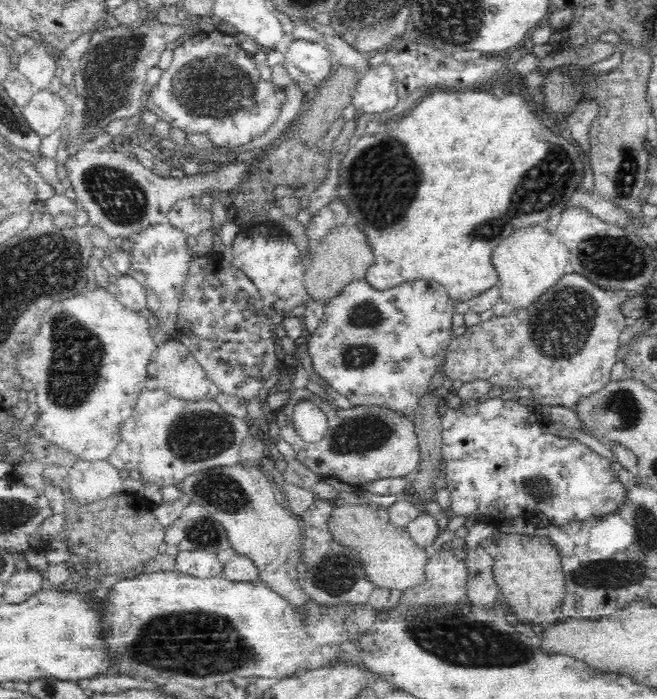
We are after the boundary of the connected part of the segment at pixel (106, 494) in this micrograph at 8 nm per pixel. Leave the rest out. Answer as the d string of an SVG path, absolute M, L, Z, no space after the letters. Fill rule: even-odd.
M77 459L69 466L70 497L79 505L88 505L123 493L125 473L106 460Z

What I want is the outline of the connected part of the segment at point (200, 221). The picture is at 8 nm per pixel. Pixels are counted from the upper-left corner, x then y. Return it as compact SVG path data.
M190 197L175 202L169 209L167 218L174 228L179 228L193 240L204 230L214 227L213 213L214 211L206 210L201 203L196 202L196 198Z

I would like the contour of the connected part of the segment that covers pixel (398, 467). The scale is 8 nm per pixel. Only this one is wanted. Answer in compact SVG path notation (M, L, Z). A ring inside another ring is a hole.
M313 387L290 388L289 392L287 404L272 413L276 416L280 428L279 436L292 446L296 458L317 476L338 478L352 488L367 490L370 484L378 480L409 476L419 468L420 443L416 425L406 413L375 404L357 407L341 404L331 394ZM302 399L314 401L328 417L329 429L320 442L305 443L301 436L294 432L293 408Z

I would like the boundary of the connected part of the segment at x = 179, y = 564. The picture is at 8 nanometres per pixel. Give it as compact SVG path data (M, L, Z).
M206 551L179 552L174 560L176 571L195 577L222 576L225 564L220 562L218 554Z

